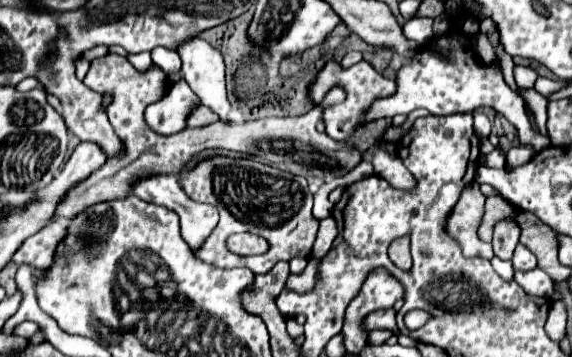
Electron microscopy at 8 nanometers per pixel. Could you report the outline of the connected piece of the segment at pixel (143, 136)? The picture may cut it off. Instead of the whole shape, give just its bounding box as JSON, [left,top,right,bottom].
[54,53,364,221]

